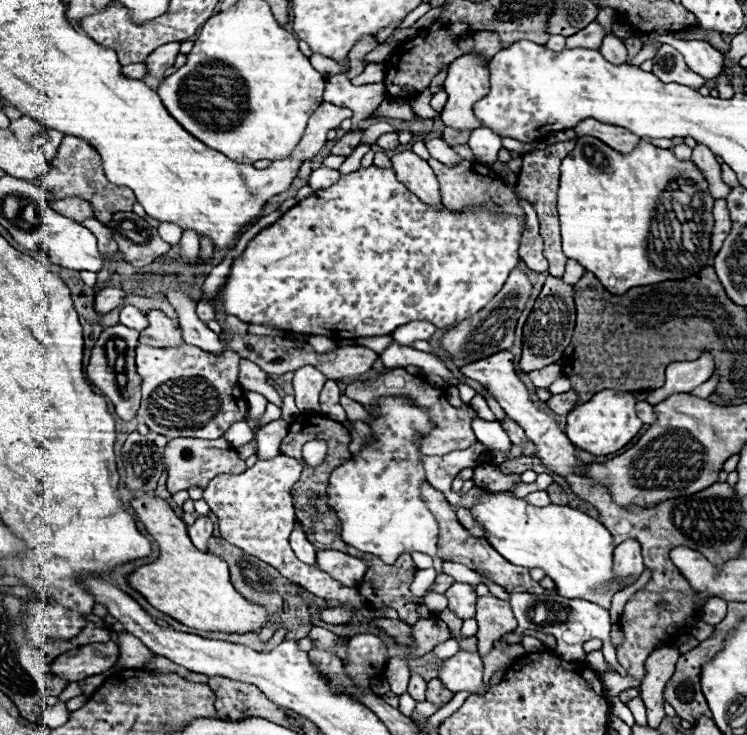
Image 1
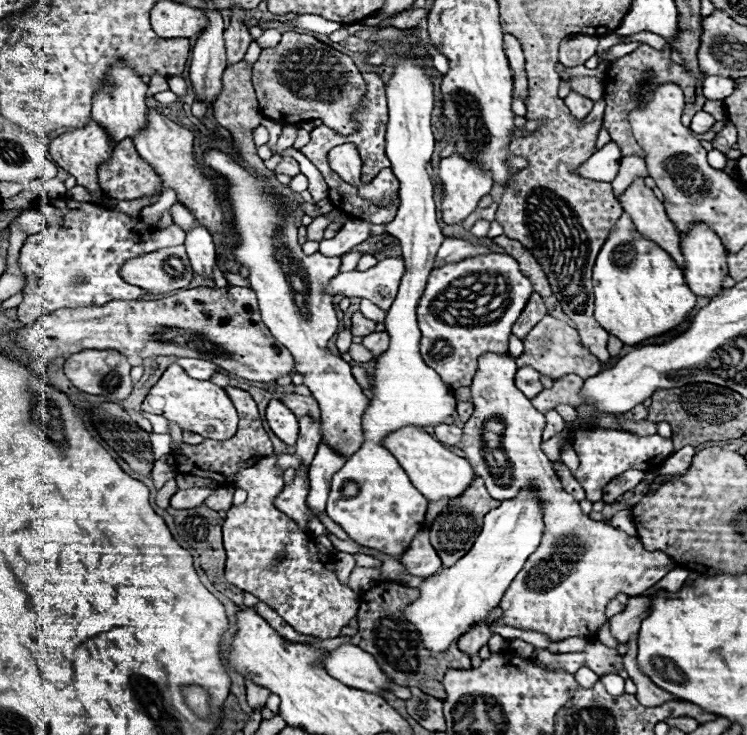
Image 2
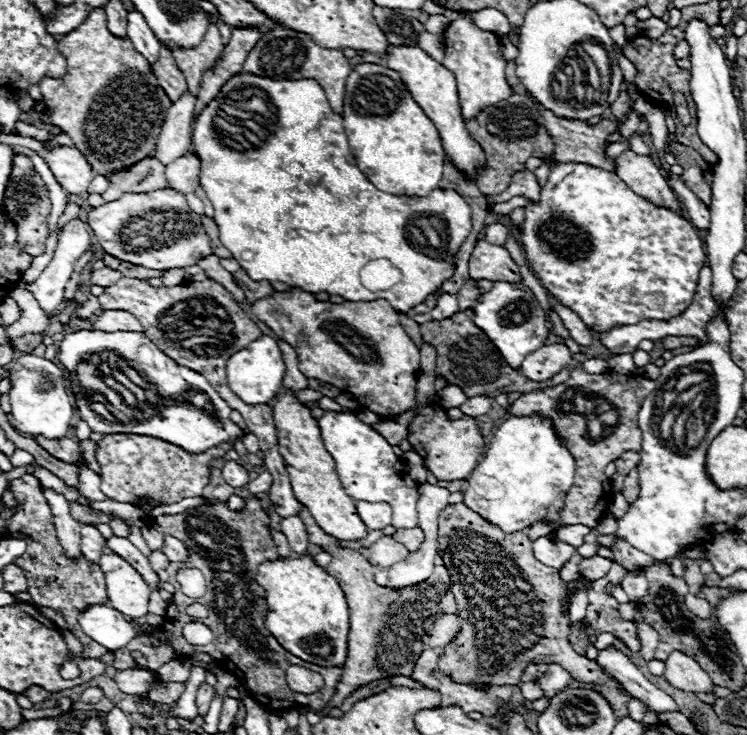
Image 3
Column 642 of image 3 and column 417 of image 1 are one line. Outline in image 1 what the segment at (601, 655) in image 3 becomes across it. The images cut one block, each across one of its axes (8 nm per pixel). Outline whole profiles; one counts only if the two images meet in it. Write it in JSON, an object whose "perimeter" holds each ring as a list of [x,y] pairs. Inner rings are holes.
{"perimeter":[[[412,674],[410,686],[408,686],[408,694],[410,694],[416,702],[424,702],[424,700],[426,700],[426,682],[424,682],[420,676]]]}

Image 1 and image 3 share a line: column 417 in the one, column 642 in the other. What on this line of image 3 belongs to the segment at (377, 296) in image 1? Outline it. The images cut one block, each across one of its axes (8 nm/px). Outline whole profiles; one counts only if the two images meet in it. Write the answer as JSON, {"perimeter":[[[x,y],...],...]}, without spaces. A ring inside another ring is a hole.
{"perimeter":[[[582,162],[556,164],[540,192],[540,202],[524,208],[526,220],[520,226],[520,242],[528,266],[538,274],[540,284],[574,310],[590,330],[604,332],[616,324],[670,320],[690,306],[700,268],[706,264],[702,240],[686,218],[644,200],[614,172]]]}

